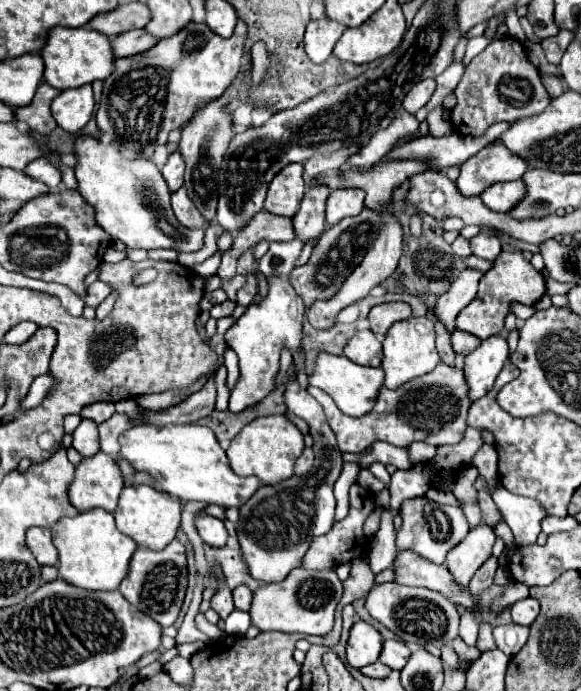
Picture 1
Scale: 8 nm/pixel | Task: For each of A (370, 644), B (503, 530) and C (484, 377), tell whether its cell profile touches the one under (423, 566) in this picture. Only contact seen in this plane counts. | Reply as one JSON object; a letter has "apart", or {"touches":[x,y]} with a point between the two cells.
{"A":"apart","B":"apart","C":"apart"}

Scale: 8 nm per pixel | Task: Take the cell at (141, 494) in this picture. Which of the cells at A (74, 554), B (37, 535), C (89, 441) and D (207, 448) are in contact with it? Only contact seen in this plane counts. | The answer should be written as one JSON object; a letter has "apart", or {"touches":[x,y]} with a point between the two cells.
{"A":{"touches":[123,532]},"B":"apart","C":"apart","D":{"touches":[169,494]}}

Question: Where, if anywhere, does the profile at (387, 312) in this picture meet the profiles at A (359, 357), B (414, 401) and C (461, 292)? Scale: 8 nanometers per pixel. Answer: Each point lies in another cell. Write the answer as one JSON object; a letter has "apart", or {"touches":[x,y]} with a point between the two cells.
{"A":{"touches":[375,335]},"B":"apart","C":"apart"}

